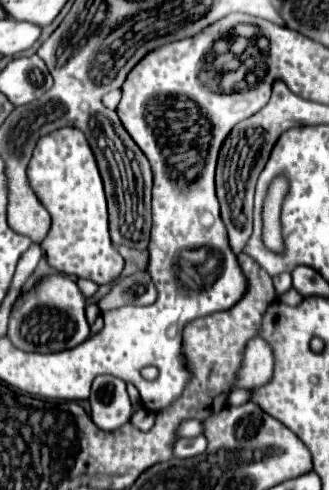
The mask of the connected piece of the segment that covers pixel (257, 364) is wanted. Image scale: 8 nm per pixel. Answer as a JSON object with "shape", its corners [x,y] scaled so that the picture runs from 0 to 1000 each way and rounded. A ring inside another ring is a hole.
{"shape":[[[766,690],[748,702],[742,735],[717,767],[717,792],[778,792],[827,771],[833,727],[796,690]]]}

